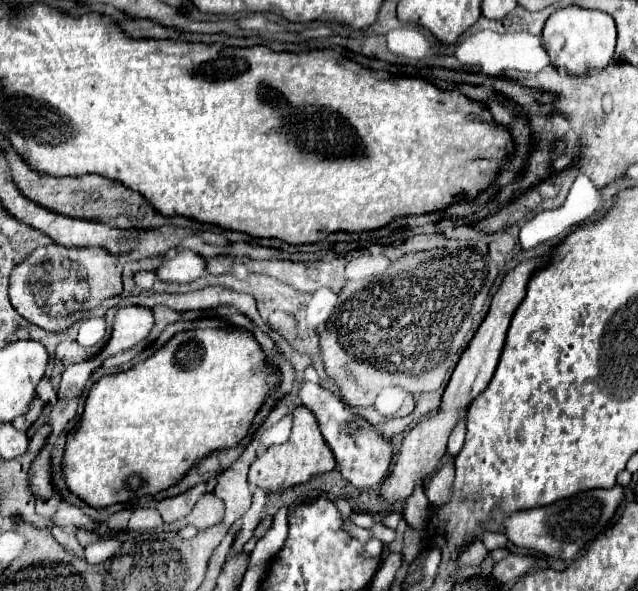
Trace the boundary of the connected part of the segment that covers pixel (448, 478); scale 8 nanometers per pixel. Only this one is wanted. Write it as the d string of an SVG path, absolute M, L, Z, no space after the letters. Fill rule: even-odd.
M445 456L441 468L425 484L425 494L427 494L427 498L433 504L443 504L449 498L449 490L451 490L451 484L453 484L453 476L455 476L453 458L451 456Z

